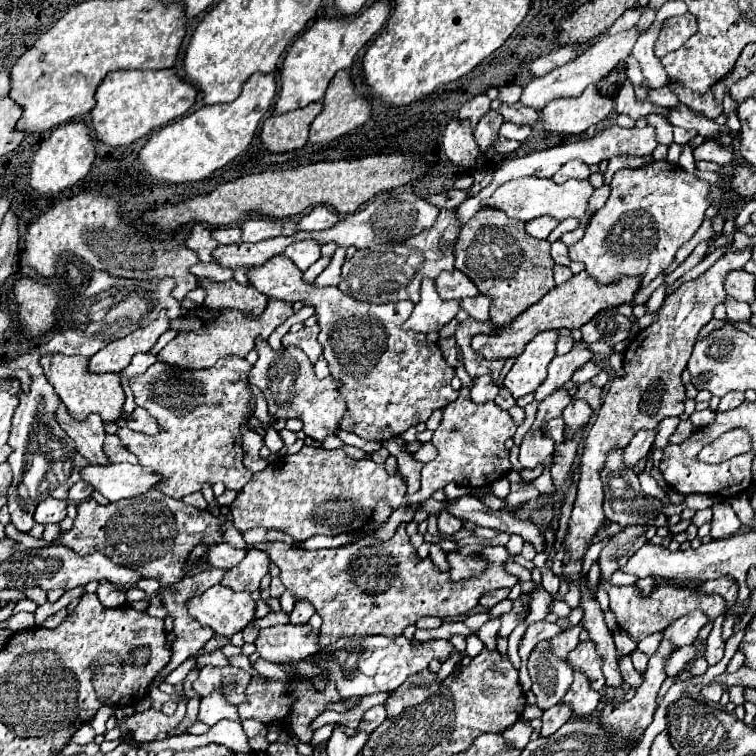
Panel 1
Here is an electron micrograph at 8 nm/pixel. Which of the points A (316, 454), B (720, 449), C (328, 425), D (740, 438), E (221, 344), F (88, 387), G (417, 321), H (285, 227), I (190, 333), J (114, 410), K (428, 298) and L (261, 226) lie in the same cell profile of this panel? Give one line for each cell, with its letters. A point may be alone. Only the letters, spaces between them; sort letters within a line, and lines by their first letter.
A
B D
C
E I
F J
G K
H L

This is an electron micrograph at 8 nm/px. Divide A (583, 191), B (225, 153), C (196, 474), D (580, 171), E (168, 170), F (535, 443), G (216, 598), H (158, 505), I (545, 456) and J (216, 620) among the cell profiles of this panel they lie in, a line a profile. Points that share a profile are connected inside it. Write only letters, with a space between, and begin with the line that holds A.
A
B E
C
D
F I
G J
H

